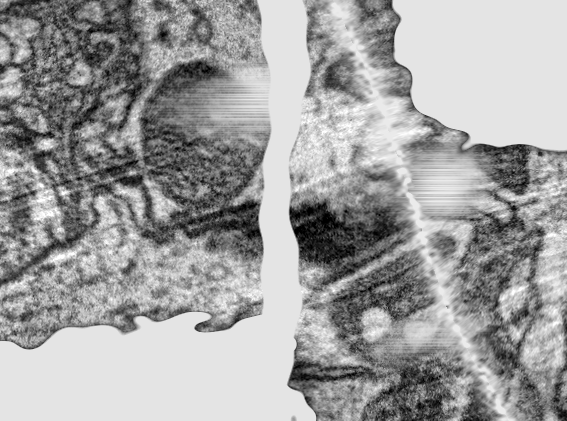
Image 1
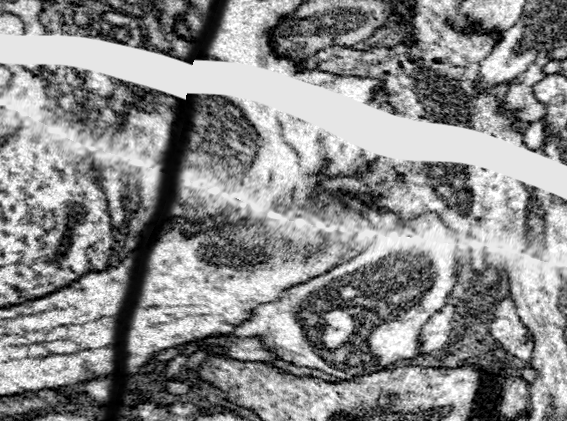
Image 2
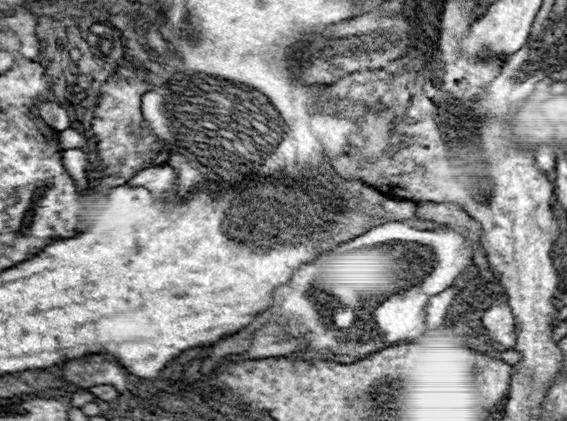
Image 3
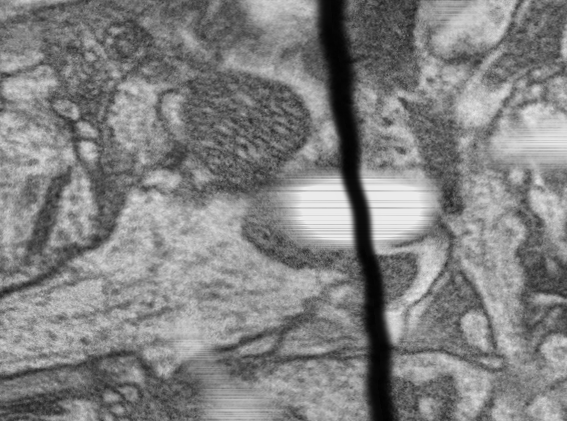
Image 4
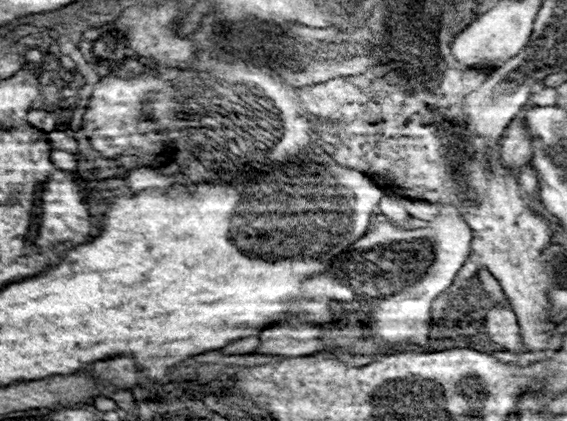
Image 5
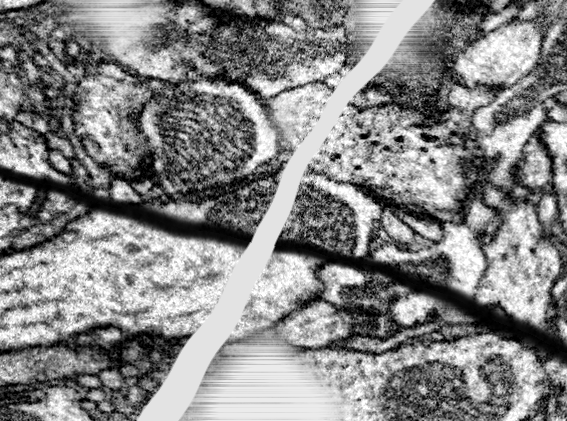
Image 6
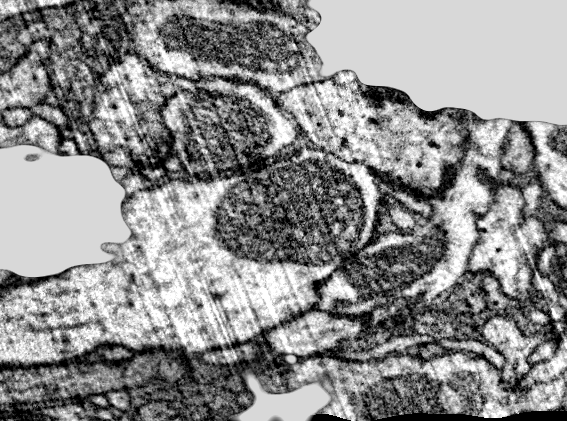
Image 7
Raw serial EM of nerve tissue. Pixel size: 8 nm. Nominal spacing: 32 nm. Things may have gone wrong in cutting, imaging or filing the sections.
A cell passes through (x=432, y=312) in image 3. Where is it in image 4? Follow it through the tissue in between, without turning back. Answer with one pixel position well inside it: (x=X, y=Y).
(x=417, y=312)

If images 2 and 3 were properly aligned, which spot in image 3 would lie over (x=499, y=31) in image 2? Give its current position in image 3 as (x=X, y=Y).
(x=507, y=53)

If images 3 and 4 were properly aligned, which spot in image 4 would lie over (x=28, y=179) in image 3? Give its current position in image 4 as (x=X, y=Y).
(x=43, y=170)

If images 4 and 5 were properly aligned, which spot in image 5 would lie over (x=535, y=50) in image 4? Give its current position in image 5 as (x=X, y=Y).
(x=554, y=56)

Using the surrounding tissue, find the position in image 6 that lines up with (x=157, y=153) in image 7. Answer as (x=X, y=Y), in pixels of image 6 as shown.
(x=142, y=164)

